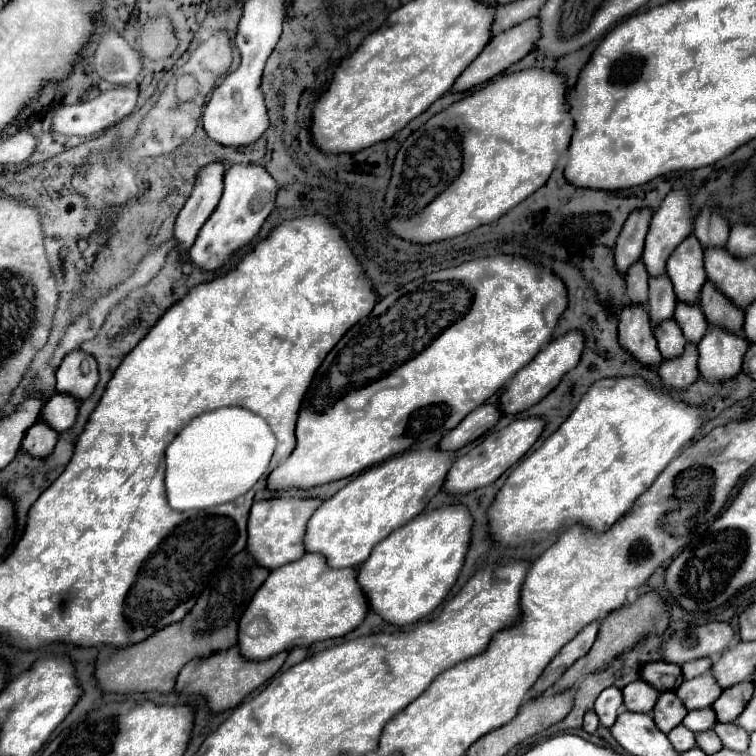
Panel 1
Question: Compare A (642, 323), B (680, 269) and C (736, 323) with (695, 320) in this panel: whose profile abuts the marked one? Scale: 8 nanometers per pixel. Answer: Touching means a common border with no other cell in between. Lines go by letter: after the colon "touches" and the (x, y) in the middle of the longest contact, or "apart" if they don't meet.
A: apart
B: touches (687, 303)
C: touches (702, 313)

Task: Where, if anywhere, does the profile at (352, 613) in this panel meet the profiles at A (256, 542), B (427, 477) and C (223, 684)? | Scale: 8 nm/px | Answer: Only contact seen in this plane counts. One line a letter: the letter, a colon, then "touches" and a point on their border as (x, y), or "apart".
A: touches (289, 562)
B: touches (326, 561)
C: touches (259, 660)

